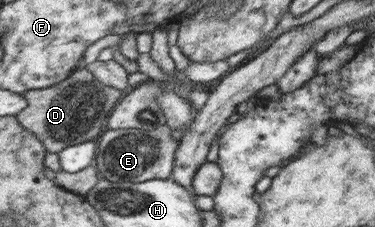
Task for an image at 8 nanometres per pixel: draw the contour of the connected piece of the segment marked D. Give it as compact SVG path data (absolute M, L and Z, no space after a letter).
M86 67L79 68L57 85L26 92L24 96L29 100L29 105L17 116L27 130L39 136L49 153L58 153L69 146L80 145L97 138L103 130L101 124L105 124L105 120L111 118L115 107L127 96L128 90L107 86Z

